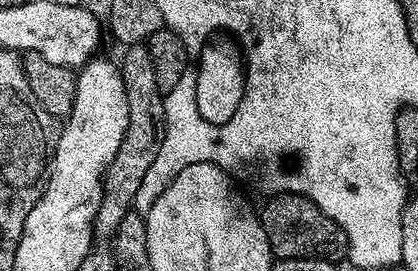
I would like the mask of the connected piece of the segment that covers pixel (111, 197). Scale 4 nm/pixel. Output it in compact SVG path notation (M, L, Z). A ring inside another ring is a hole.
M148 45L130 46L124 53L119 58L119 69L127 92L127 132L123 144L119 144L119 152L115 152L115 160L105 170L99 212L93 221L93 240L97 244L112 243L123 216L133 210L135 192L139 192L139 184L143 184L143 176L147 176L155 156L159 156L165 131L165 94L157 83Z

